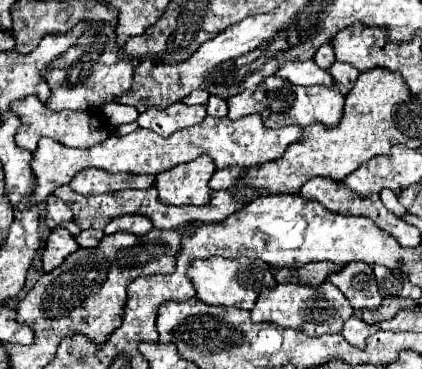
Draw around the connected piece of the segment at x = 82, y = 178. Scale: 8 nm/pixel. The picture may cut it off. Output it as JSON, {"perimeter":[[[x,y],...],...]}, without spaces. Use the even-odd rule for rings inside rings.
{"perimeter":[[[97,168],[83,169],[69,183],[69,186],[81,195],[115,193],[121,189],[149,189],[153,185],[155,185],[155,175],[107,173]]]}

